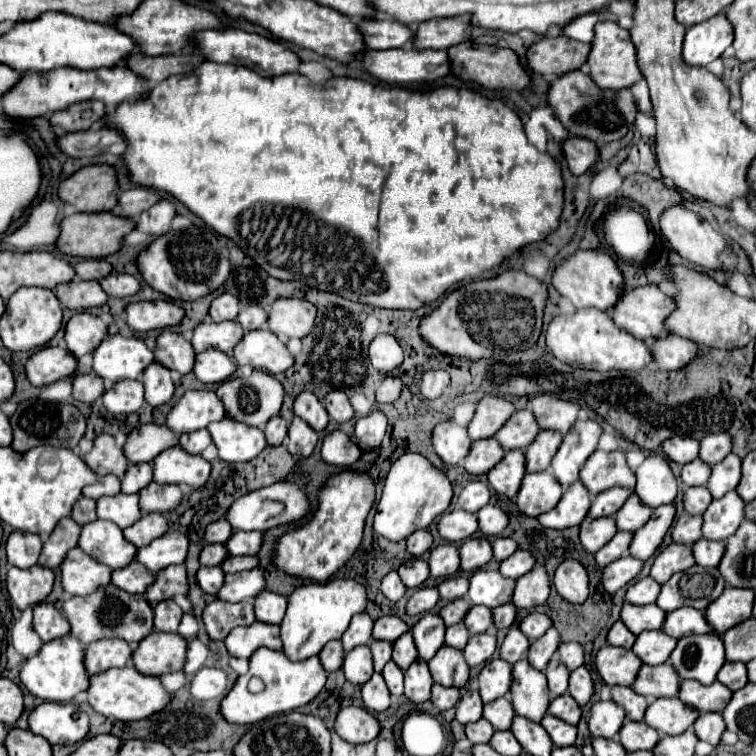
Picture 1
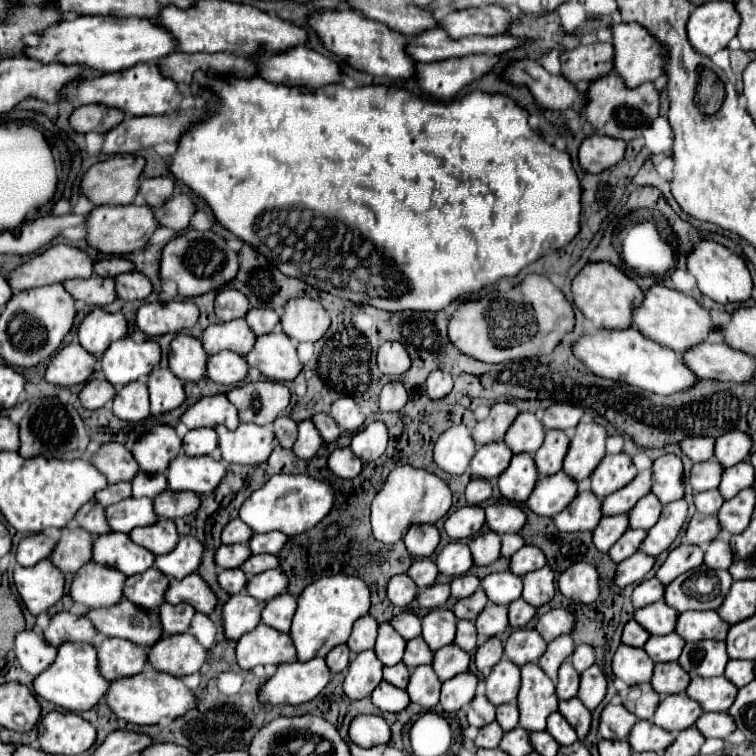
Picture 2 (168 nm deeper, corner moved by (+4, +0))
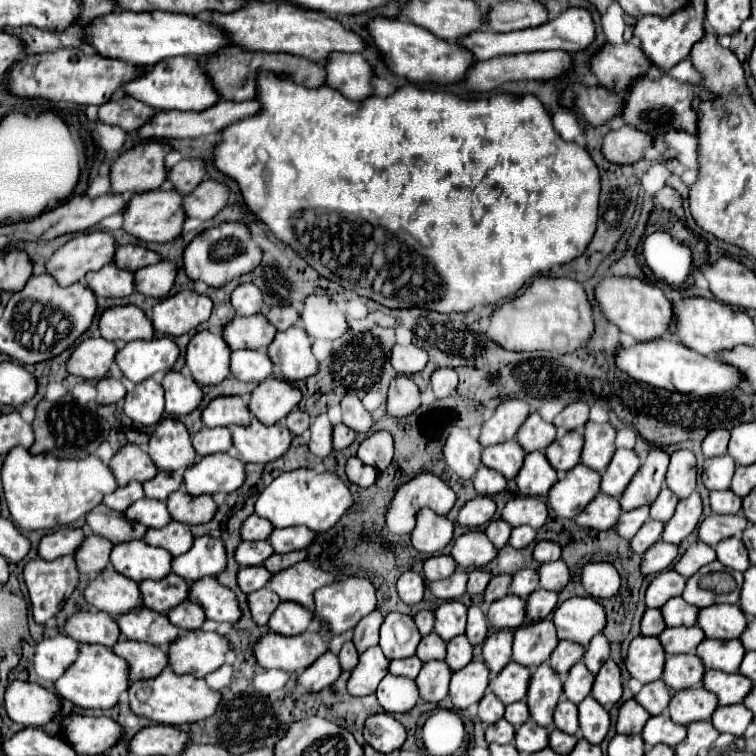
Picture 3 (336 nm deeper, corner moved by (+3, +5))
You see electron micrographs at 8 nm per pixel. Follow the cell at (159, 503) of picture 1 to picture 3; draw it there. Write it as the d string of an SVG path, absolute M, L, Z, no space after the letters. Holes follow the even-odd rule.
M175 492L167 498L167 508L173 520L187 526L209 522L217 510L213 496L191 496L185 492Z

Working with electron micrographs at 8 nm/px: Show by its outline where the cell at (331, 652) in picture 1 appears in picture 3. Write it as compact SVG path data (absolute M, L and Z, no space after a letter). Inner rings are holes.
M345 642L341 652L339 652L339 662L341 662L341 668L343 670L353 670L359 662L359 652L355 650L353 642Z

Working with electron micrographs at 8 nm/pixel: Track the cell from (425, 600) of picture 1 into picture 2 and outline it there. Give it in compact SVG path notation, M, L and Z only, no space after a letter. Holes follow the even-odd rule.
M434 583L426 589L420 589L416 601L418 601L418 607L422 609L436 609L436 607L442 607L448 597L450 597L450 587L446 583Z

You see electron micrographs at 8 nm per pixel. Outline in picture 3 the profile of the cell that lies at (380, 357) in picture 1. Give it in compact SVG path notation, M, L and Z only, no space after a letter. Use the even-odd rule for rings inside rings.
M395 344L393 352L391 352L391 364L399 374L415 374L421 372L427 366L427 352L409 344L409 346L401 346Z

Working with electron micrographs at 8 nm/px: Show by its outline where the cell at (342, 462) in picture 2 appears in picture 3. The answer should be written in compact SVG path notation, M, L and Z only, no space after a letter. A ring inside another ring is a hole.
M349 458L347 478L349 478L349 482L353 482L353 484L357 484L361 488L369 488L369 486L375 484L377 470L373 466L365 466L363 462L359 462L359 458Z

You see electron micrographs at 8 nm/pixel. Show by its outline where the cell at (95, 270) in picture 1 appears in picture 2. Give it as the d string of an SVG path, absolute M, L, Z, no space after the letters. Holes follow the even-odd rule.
M112 257L112 259L102 259L94 265L94 275L100 275L100 277L116 277L120 273L126 273L126 271L132 271L134 265L126 259L120 259L120 257Z

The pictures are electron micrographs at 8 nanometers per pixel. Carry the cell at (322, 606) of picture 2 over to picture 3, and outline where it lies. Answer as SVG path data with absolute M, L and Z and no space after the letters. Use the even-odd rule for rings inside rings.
M341 578L315 592L315 606L315 618L329 622L333 634L341 634L377 608L375 588L365 578Z

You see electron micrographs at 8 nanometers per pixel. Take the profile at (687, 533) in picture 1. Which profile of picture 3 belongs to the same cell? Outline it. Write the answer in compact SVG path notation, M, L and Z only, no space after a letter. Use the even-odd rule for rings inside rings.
M711 514L699 524L699 540L709 546L717 546L723 538L739 536L745 528L747 518L743 518L741 514L729 514L729 516Z

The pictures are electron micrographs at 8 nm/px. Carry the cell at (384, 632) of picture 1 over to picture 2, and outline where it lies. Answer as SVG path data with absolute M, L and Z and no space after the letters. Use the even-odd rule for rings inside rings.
M400 613L394 619L390 619L390 625L394 627L394 631L400 631L400 635L408 641L420 635L422 631L422 623L420 617L416 617L414 613Z

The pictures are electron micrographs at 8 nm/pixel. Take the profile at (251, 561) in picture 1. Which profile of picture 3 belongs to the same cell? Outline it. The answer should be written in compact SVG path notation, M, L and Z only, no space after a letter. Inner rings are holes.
M297 550L297 552L289 552L289 554L273 554L263 566L269 572L277 574L279 570L285 570L285 568L297 564L297 562L303 562L305 558L307 558L307 550Z

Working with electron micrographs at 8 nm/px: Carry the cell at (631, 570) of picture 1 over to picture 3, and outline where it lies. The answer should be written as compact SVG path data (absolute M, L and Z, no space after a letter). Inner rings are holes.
M657 542L655 546L651 546L651 550L647 550L647 554L643 554L641 572L643 574L659 574L677 560L677 554L679 554L677 544Z

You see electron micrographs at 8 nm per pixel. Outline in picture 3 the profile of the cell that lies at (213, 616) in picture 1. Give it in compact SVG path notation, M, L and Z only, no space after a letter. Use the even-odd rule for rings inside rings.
M261 588L253 594L249 594L249 608L253 614L253 620L261 626L265 626L271 618L271 614L275 612L275 608L281 604L281 598L269 590L269 588Z

